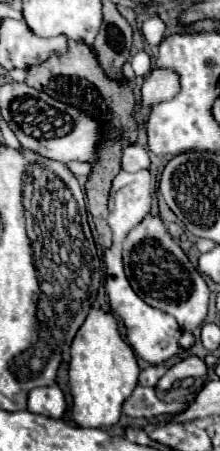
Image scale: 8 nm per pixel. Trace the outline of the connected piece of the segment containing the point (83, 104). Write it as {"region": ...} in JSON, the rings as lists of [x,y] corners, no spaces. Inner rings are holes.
{"region":[[[71,41],[69,51],[61,57],[51,57],[47,63],[41,63],[27,71],[27,85],[47,93],[49,97],[69,103],[81,111],[85,111],[89,117],[99,121],[101,139],[97,143],[97,155],[93,159],[93,169],[89,173],[89,179],[85,183],[87,193],[87,207],[93,217],[95,229],[99,233],[103,249],[111,247],[111,233],[107,225],[107,195],[111,189],[113,177],[121,171],[121,151],[135,143],[139,125],[135,119],[135,97],[133,97],[133,85],[129,81],[117,83],[109,79],[103,69],[99,67],[99,61],[95,59],[93,51],[85,43]]]}

